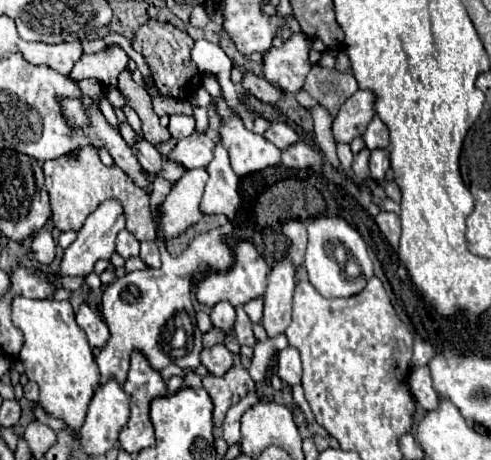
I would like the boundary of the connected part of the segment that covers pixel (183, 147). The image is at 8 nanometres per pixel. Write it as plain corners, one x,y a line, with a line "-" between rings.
213,105
209,107
209,129
203,137
191,135
175,145
175,149
169,153
169,161
183,165
185,169
195,169
195,167
207,167
211,157
213,157
213,145
215,137
219,137
219,117
215,115

